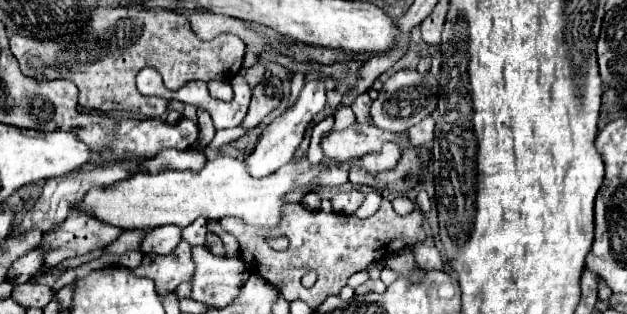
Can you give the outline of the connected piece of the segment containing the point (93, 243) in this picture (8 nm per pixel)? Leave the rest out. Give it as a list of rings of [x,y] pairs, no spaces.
[[[72,210],[60,226],[56,226],[50,234],[44,234],[44,268],[52,268],[66,258],[76,258],[106,248],[122,232],[124,228],[100,222],[98,218],[92,218],[92,214]]]

